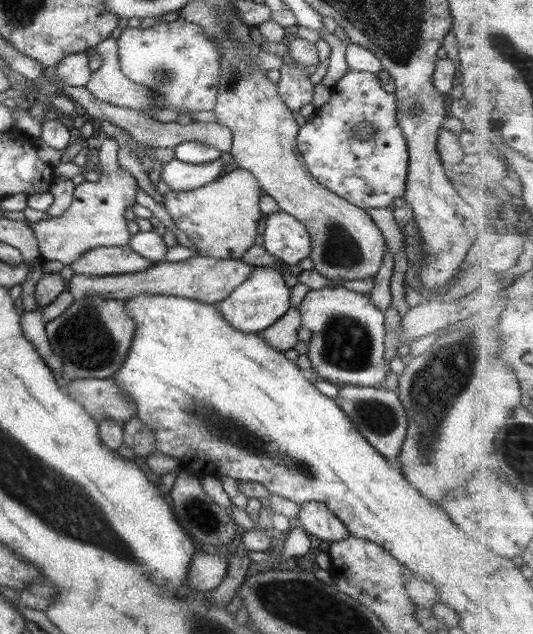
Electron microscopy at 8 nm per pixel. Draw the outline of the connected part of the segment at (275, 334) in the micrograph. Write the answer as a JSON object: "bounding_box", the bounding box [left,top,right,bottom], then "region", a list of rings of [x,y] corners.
{"bounding_box":[260,306,301,352],"region":[[[300,306],[290,307],[277,322],[261,332],[260,338],[263,338],[273,349],[286,352],[297,347],[297,343],[299,343],[297,331],[301,326]]]}

